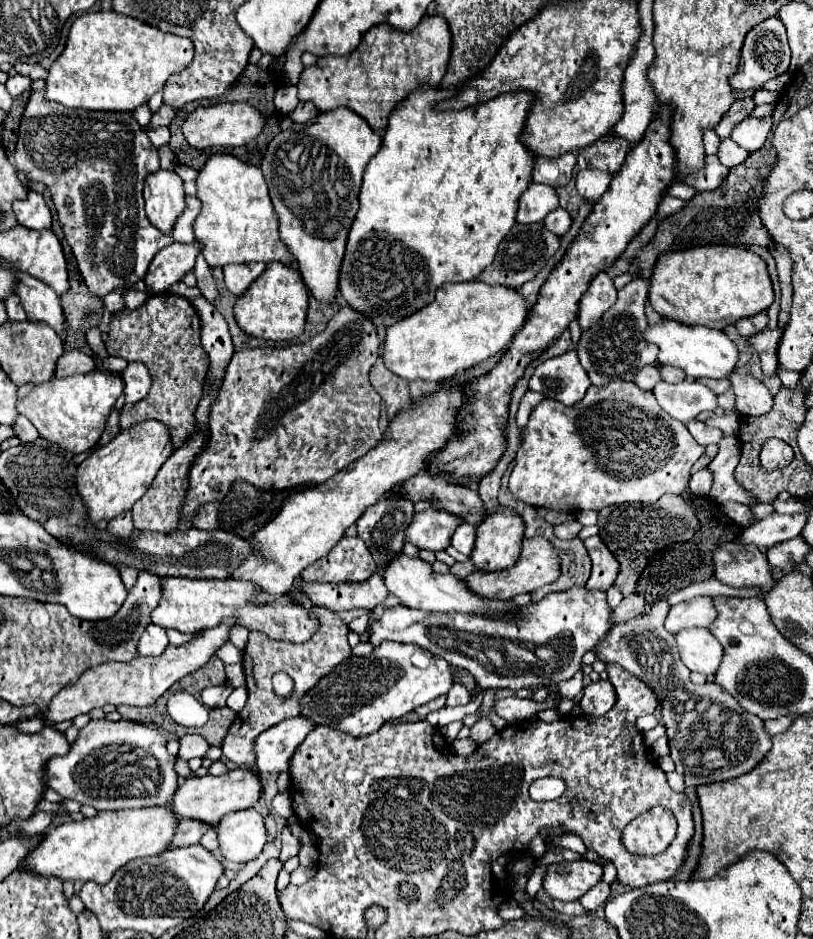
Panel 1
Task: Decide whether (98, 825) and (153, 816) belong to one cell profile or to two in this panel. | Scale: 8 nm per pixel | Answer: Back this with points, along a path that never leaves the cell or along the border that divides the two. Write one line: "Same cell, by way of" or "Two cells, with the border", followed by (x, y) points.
Same cell, by way of (125, 820)

